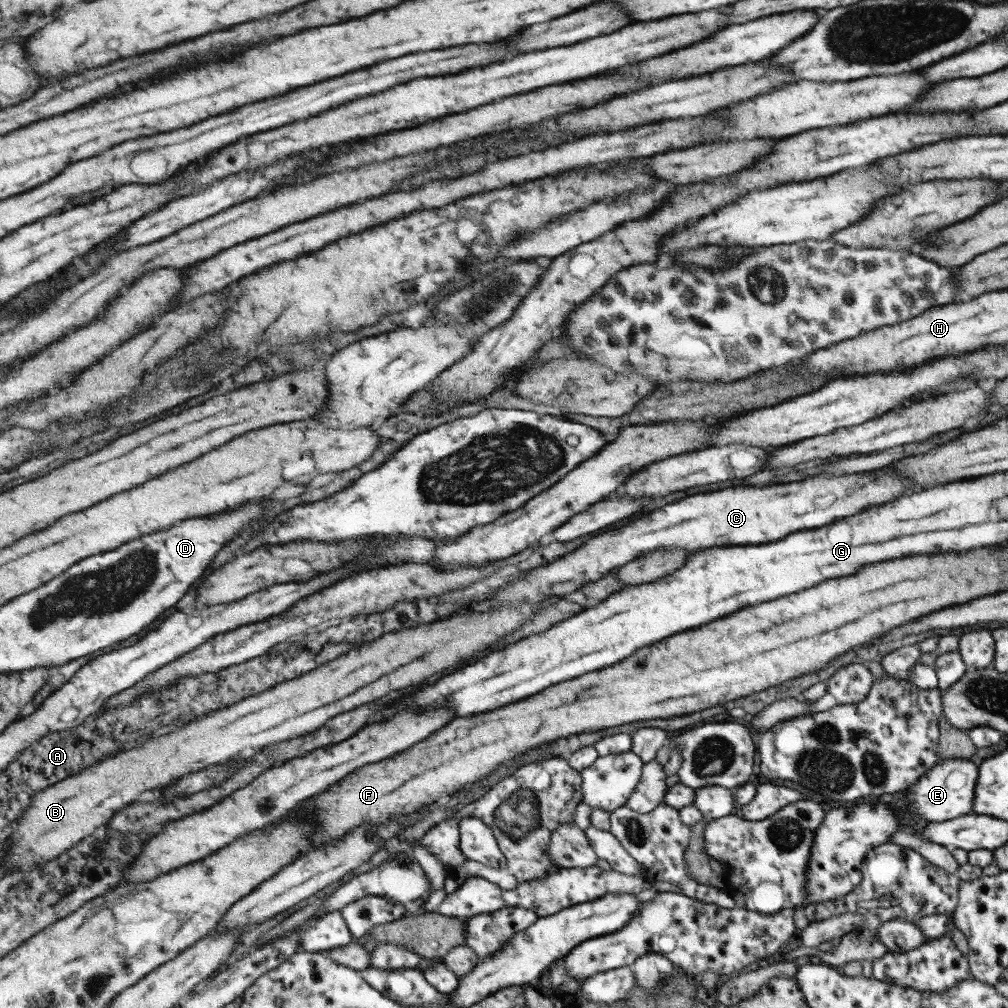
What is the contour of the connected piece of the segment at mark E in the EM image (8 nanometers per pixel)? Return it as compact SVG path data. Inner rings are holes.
M940 760L910 786L907 802L911 812L929 823L944 822L971 813L977 777L978 768L969 760Z

